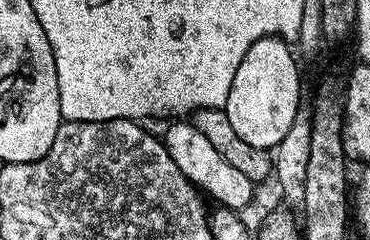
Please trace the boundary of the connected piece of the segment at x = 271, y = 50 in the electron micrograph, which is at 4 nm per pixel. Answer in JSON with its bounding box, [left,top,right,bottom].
[225,36,301,150]

